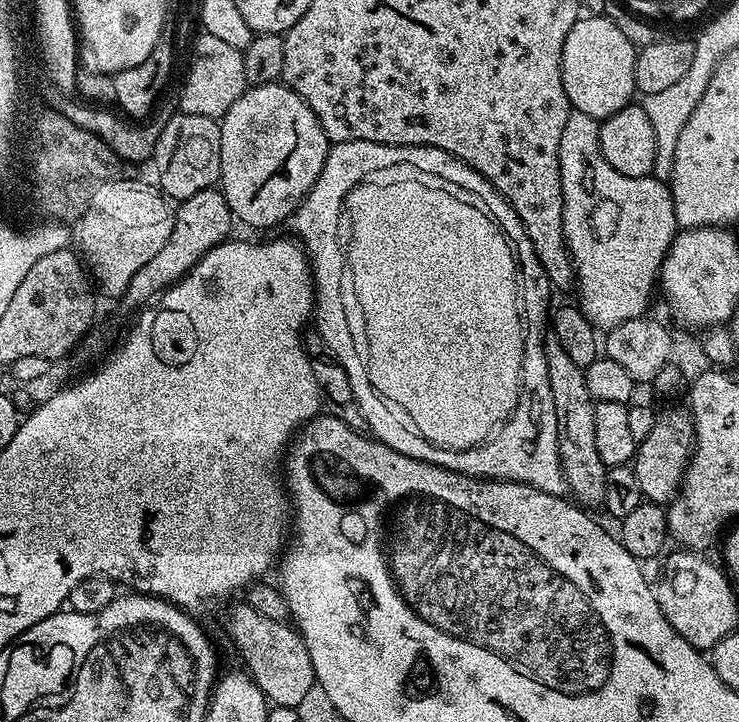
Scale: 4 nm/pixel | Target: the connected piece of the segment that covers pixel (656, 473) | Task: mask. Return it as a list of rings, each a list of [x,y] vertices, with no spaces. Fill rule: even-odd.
[[[687,407],[668,408],[657,415],[650,434],[639,441],[634,457],[634,467],[640,495],[645,501],[667,505],[676,499],[680,490],[684,469],[692,459],[694,433],[692,431],[692,413]]]

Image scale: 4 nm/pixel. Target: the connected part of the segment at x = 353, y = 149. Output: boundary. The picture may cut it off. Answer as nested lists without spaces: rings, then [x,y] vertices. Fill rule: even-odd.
[[[342,140],[329,147],[322,174],[292,213],[291,224],[291,235],[302,245],[312,266],[314,325],[320,331],[325,346],[333,352],[329,353],[336,363],[346,370],[350,386],[354,386],[354,398],[364,415],[364,424],[375,439],[415,460],[449,458],[446,460],[447,467],[462,476],[516,480],[551,496],[565,495],[564,471],[558,454],[558,414],[554,414],[554,390],[550,390],[544,349],[546,321],[550,316],[548,276],[542,270],[542,262],[538,262],[538,254],[534,254],[534,242],[530,242],[518,214],[496,194],[494,186],[490,186],[482,174],[446,150],[430,146]],[[520,272],[525,276],[524,284],[528,287],[524,292],[524,316],[520,313]]]

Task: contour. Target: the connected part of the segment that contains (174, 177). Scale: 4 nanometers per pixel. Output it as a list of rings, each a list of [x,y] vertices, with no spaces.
[[[180,112],[167,121],[163,121],[160,129],[160,137],[156,143],[156,155],[154,165],[160,175],[158,187],[164,196],[179,202],[190,198],[190,194],[198,194],[198,190],[206,190],[213,187],[220,178],[220,126],[213,117],[199,116],[198,114],[186,114]]]

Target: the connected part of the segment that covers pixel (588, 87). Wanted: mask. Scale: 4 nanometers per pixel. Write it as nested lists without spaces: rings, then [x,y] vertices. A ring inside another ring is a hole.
[[[584,14],[576,19],[574,26],[570,26],[570,34],[566,34],[566,42],[562,46],[562,86],[566,90],[566,98],[569,105],[573,109],[582,111],[583,114],[588,114],[590,118],[594,118],[599,122],[610,114],[618,114],[618,110],[622,110],[628,104],[633,103],[634,97],[637,95],[636,83],[634,82],[634,66],[636,65],[637,45],[632,45],[632,40],[615,24],[612,20],[607,20],[607,15],[604,14]]]

